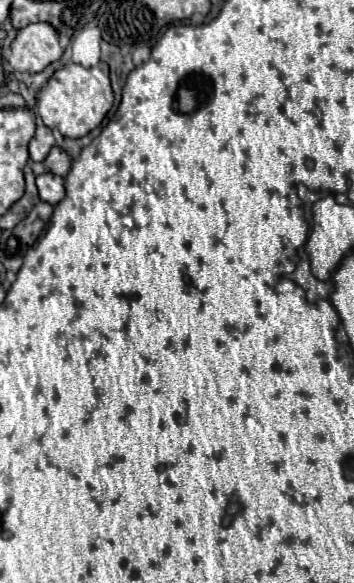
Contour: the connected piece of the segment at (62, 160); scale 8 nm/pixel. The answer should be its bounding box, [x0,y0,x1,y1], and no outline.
[30,147,72,177]

